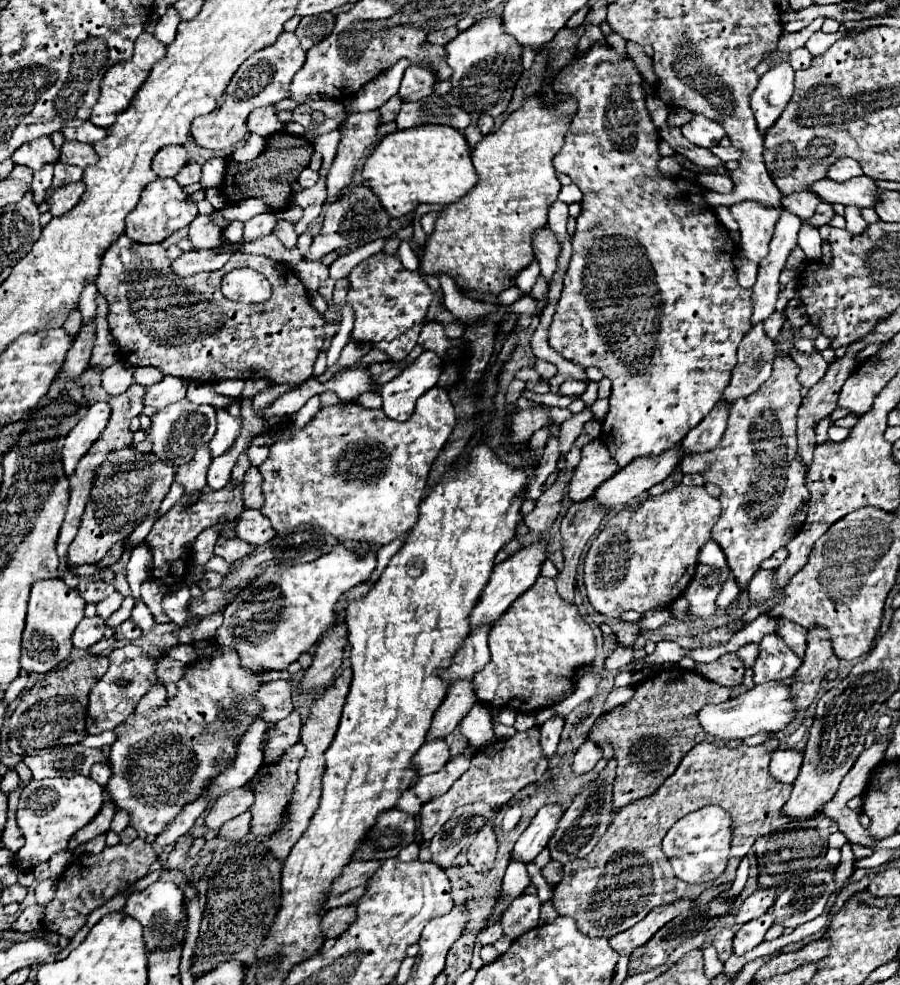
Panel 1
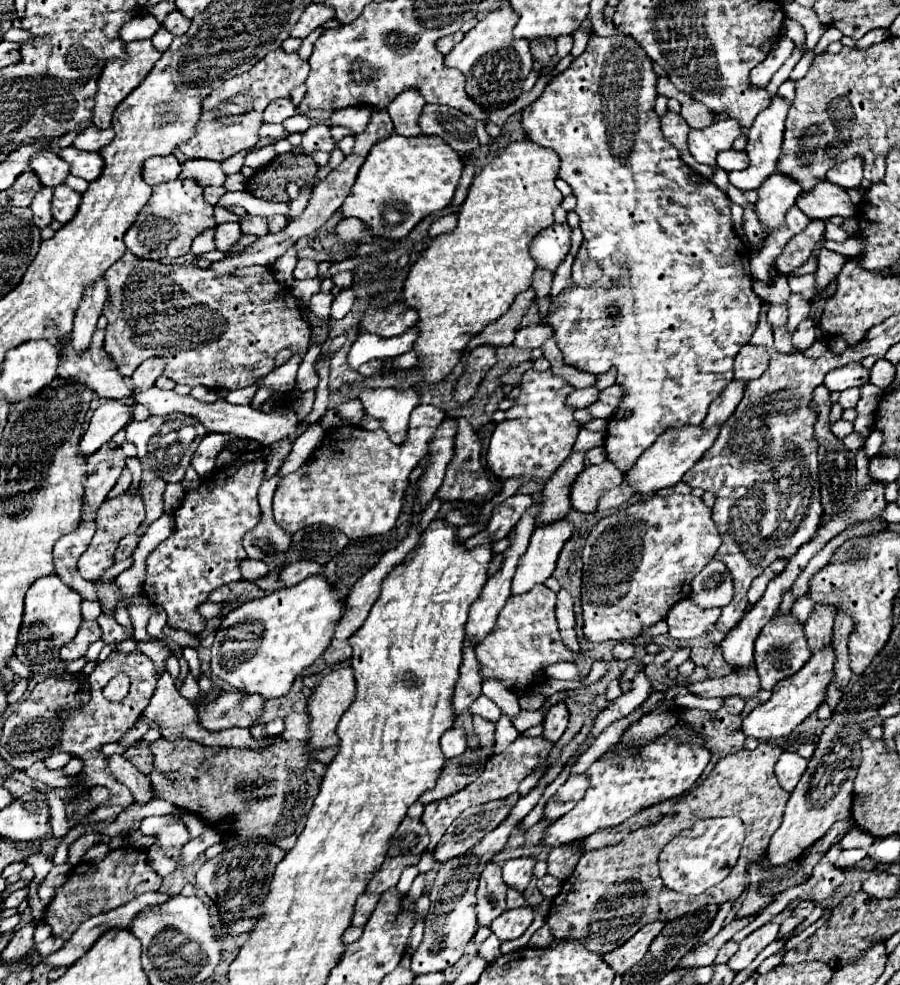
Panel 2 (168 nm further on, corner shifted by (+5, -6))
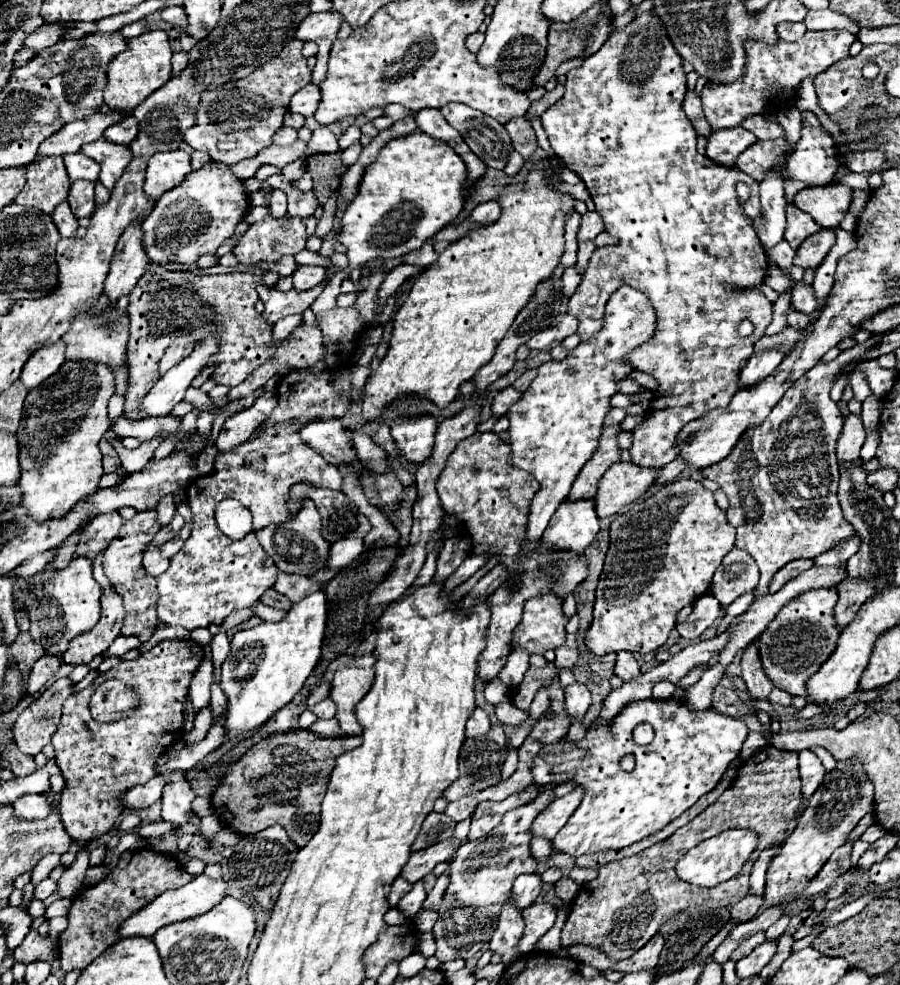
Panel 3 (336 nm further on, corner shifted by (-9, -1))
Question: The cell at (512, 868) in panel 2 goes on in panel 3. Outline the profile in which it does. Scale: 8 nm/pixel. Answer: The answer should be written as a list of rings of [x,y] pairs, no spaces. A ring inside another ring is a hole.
[[[538,872],[532,874],[520,874],[514,882],[514,898],[520,910],[528,908],[542,890],[542,878]]]

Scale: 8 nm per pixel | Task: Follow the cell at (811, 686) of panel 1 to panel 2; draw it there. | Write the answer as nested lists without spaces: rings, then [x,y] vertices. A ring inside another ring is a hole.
[[[816,605],[812,615],[806,621],[806,639],[810,651],[818,651],[832,641],[832,625],[834,625],[836,609],[828,609],[828,605]]]

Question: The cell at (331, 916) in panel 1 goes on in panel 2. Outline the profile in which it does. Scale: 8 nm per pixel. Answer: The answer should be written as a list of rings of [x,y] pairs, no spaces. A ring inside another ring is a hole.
[[[360,895],[358,897],[358,903],[356,903],[356,911],[354,911],[354,919],[352,919],[352,925],[356,927],[364,927],[366,921],[370,919],[372,911],[376,909],[376,903],[378,903],[380,895]]]

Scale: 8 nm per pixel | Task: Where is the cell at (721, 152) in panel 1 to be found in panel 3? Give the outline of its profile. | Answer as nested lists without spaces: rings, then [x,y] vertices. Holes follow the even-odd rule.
[[[782,138],[766,140],[766,142],[754,142],[748,146],[736,160],[736,166],[752,176],[754,180],[762,180],[764,172],[772,168],[774,164],[782,162],[782,154],[786,152],[786,142]]]

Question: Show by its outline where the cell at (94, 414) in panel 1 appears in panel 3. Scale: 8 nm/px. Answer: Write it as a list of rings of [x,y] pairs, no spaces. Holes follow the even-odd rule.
[[[206,340],[206,344],[198,344],[194,352],[186,360],[182,360],[182,364],[170,368],[170,372],[166,372],[154,384],[154,388],[140,400],[140,412],[144,416],[170,414],[170,410],[182,400],[182,392],[186,392],[192,378],[200,374],[202,366],[216,350],[218,344],[214,344],[214,340]]]

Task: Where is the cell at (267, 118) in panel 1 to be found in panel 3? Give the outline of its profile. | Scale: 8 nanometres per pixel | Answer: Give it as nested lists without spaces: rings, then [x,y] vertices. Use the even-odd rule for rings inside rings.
[[[308,84],[292,96],[290,112],[298,112],[298,114],[310,118],[310,116],[314,116],[316,108],[318,108],[318,100],[320,100],[320,88],[314,84]]]

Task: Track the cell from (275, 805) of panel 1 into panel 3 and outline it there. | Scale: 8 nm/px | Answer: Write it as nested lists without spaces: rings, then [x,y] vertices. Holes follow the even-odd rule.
[[[292,730],[288,734],[272,734],[270,738],[264,738],[258,744],[254,744],[238,760],[226,764],[226,774],[222,778],[222,784],[212,794],[214,814],[218,816],[222,826],[238,834],[254,834],[268,826],[280,824],[286,828],[290,840],[296,842],[298,848],[302,848],[310,842],[310,838],[316,834],[316,828],[320,824],[320,804],[326,794],[326,786],[334,770],[336,758],[348,750],[354,750],[360,742],[362,742],[360,736],[358,738],[350,738],[350,736],[318,738],[310,730]]]

